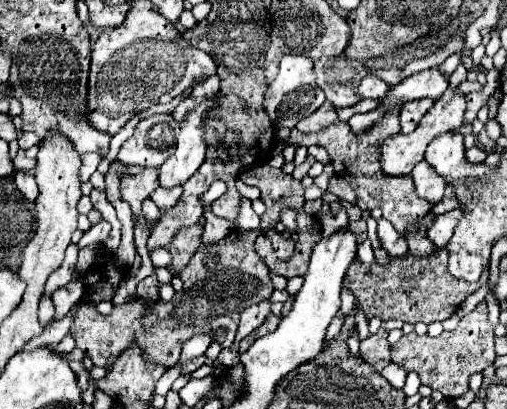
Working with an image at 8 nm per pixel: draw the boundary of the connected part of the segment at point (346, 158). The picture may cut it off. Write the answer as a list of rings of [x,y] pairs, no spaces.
[[[401,104],[387,110],[383,114],[383,118],[379,120],[379,124],[373,124],[373,128],[369,128],[369,132],[351,132],[347,122],[333,122],[331,126],[315,132],[315,134],[303,134],[299,130],[291,130],[289,140],[297,142],[301,146],[311,146],[311,144],[323,146],[331,156],[331,164],[335,166],[335,174],[345,178],[351,184],[351,188],[357,196],[357,206],[361,210],[371,210],[375,206],[381,208],[383,218],[387,218],[399,232],[403,232],[403,228],[411,220],[427,214],[433,208],[433,204],[429,204],[427,200],[421,200],[417,196],[411,176],[397,178],[397,176],[385,176],[385,172],[381,172],[381,144],[389,136],[399,134],[399,130],[401,130],[399,110],[401,110]]]

